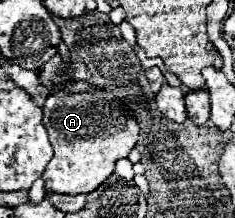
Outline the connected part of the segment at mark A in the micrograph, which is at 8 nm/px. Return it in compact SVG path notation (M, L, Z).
M87 88L81 92L59 90L49 94L43 106L43 126L55 146L55 156L41 176L47 192L61 192L69 196L89 194L113 174L115 162L119 158L127 158L139 140L139 124L125 104L155 104L155 94L151 88Z

